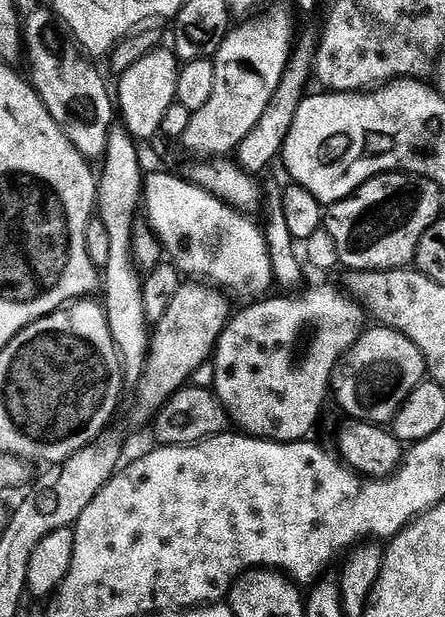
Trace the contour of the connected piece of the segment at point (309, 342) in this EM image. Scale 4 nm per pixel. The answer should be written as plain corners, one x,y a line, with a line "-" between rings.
313,288
300,294
277,294
281,296
274,300
261,298
230,319
211,360
212,387
226,417
232,423
234,420
242,433
255,436
258,440
291,444
294,440
306,439
310,435
308,432
316,426
325,408
325,396
327,400
331,392
333,369
338,360
355,346
363,331
361,306
338,288

